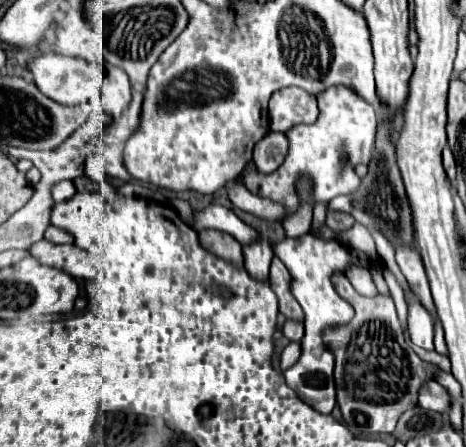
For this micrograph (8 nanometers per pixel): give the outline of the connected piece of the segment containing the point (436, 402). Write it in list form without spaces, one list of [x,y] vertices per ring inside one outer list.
[[[434,379],[426,381],[426,385],[422,385],[420,393],[418,393],[418,405],[430,411],[438,411],[444,413],[450,407],[450,395],[448,391]]]

